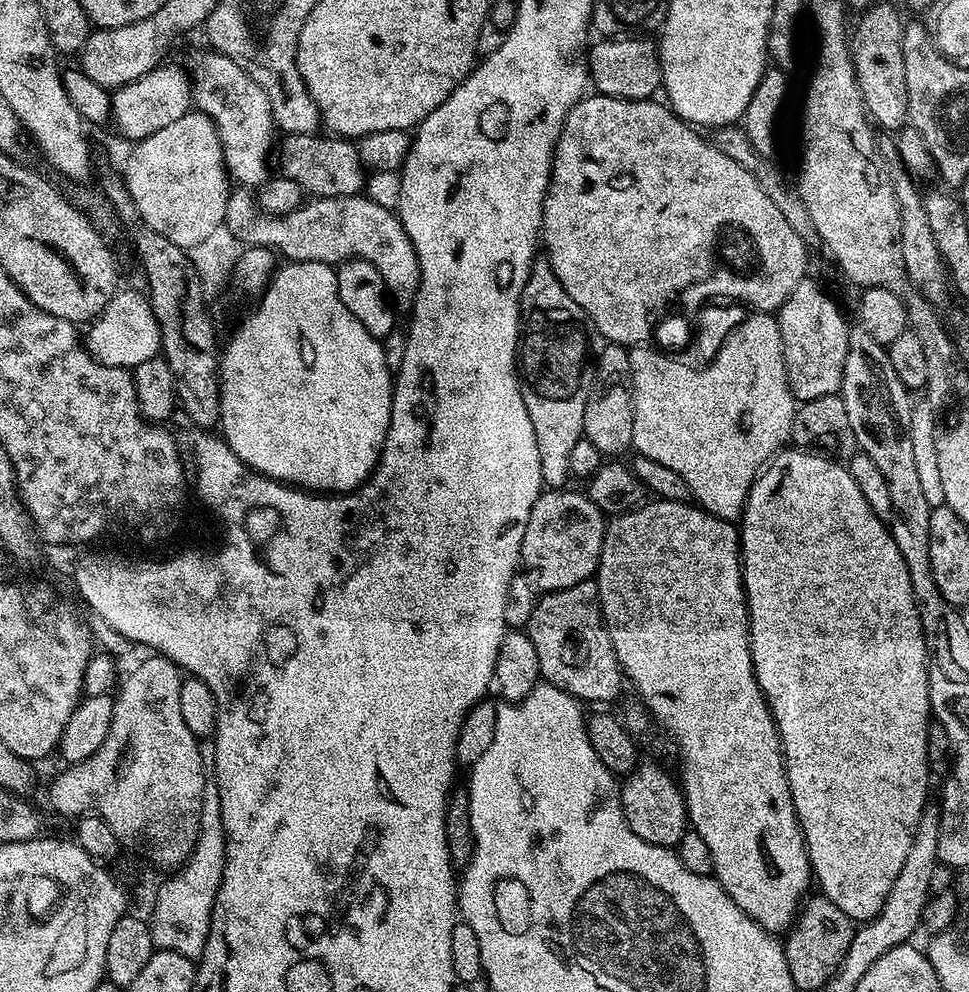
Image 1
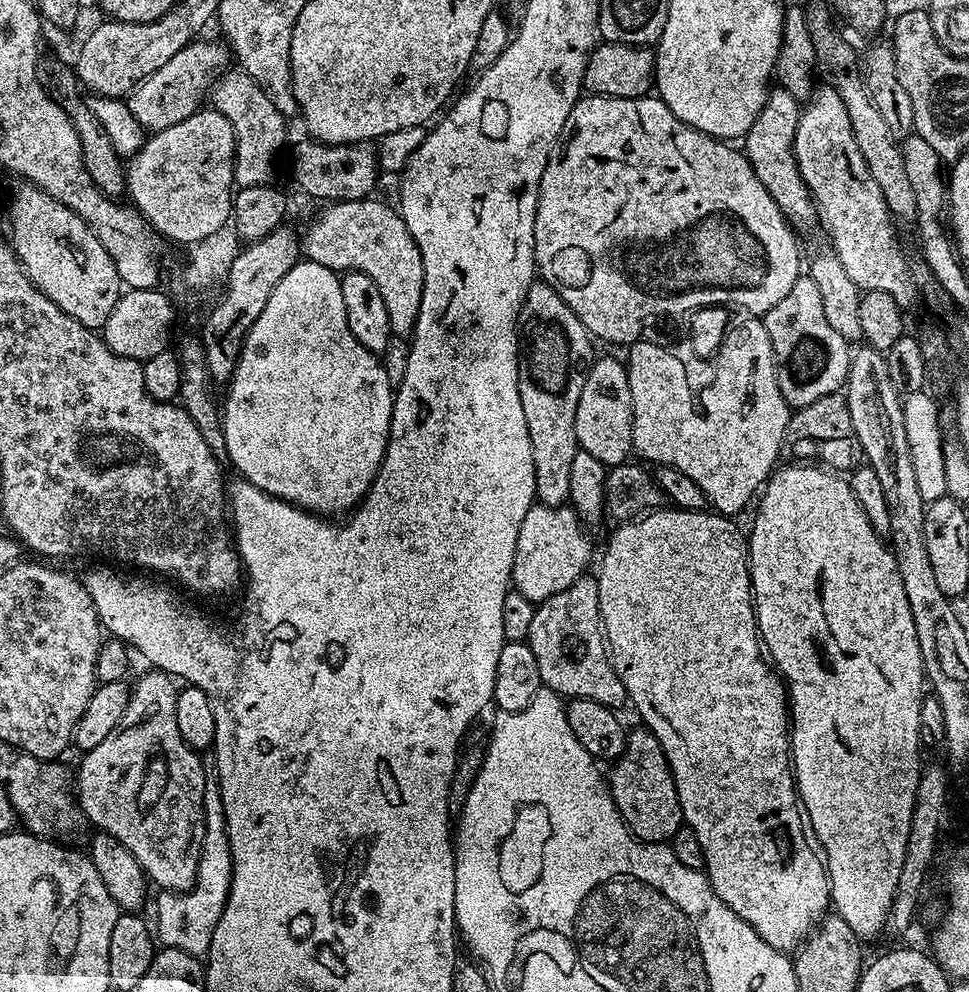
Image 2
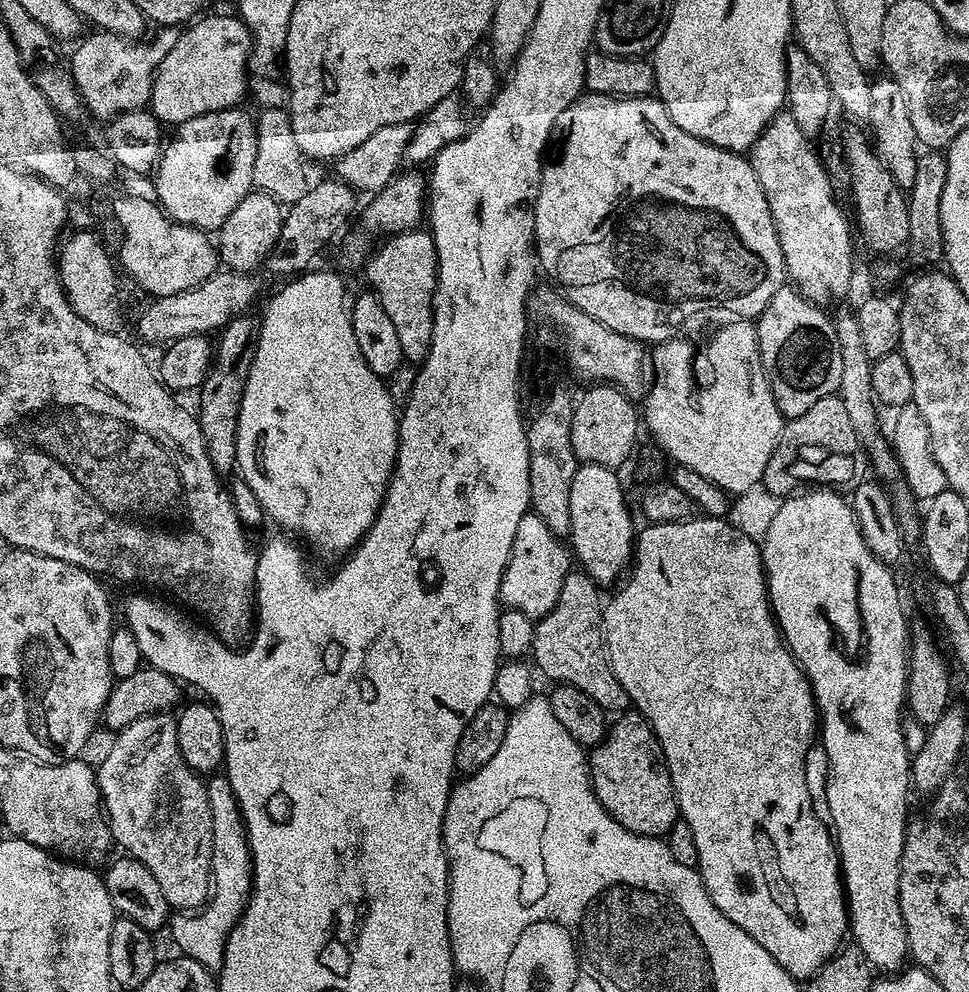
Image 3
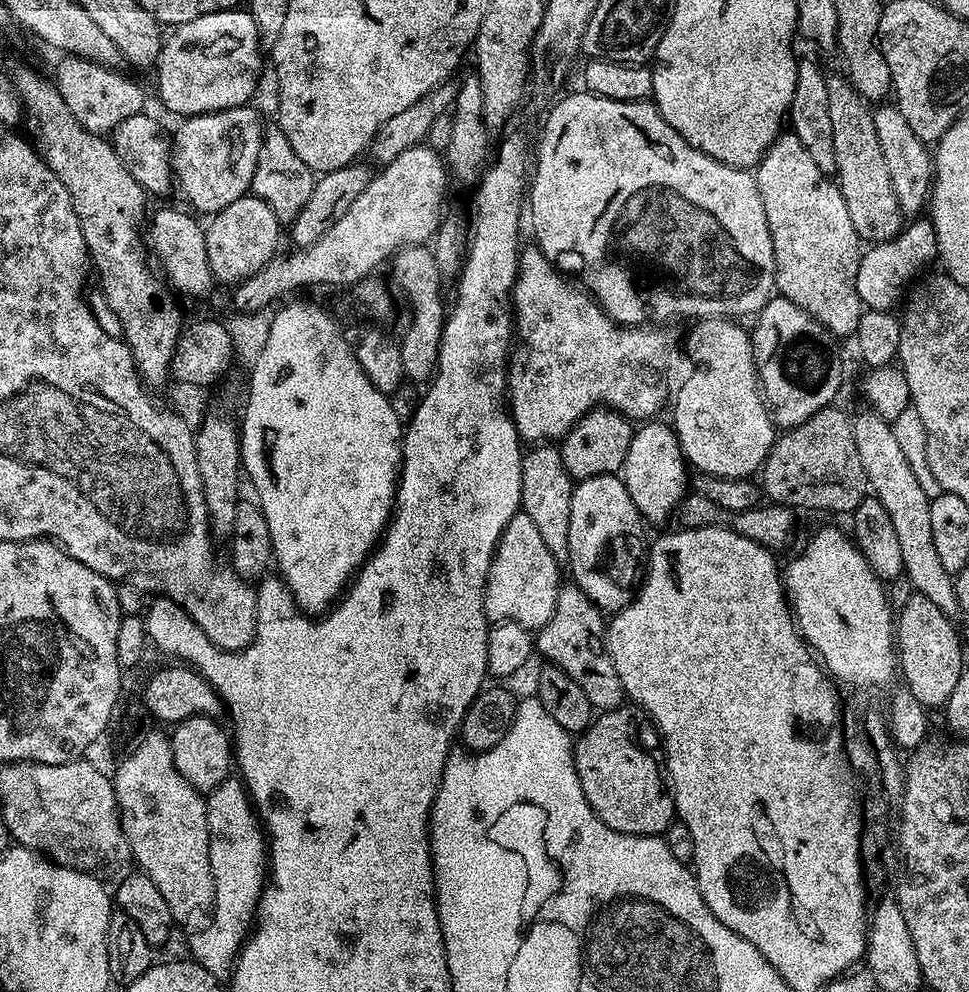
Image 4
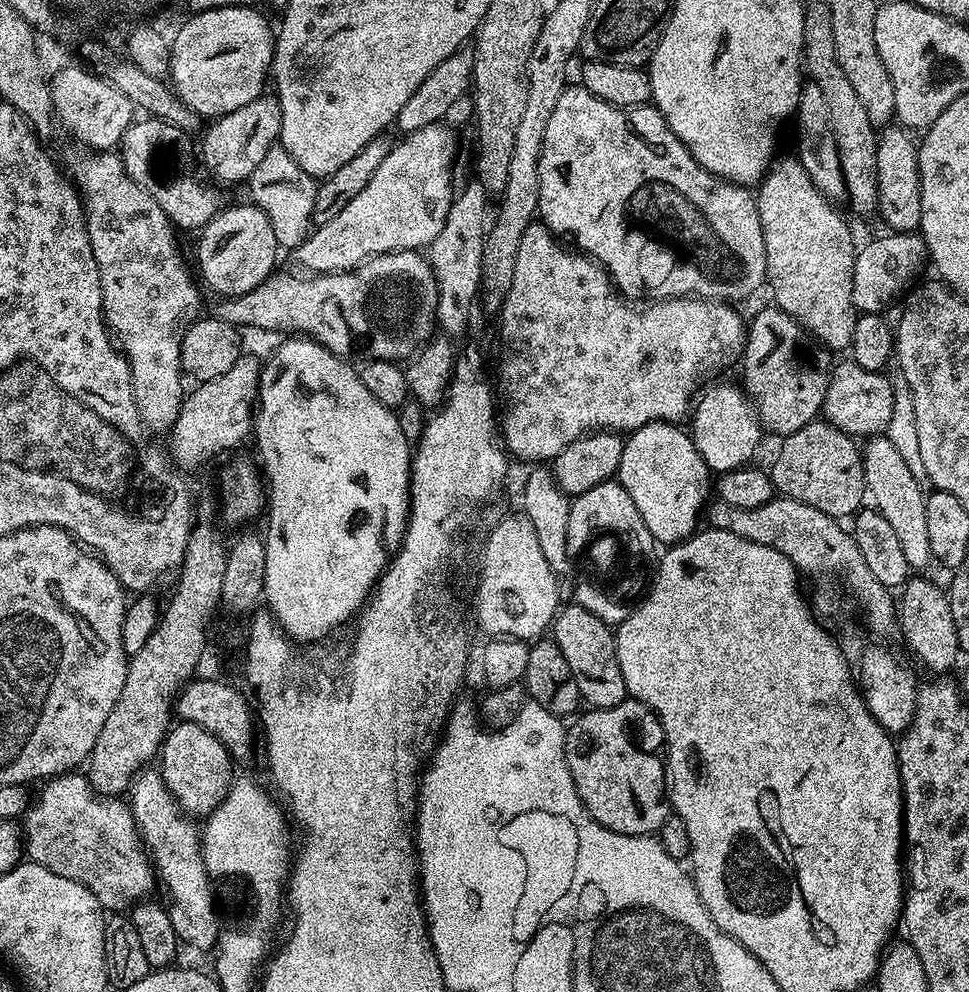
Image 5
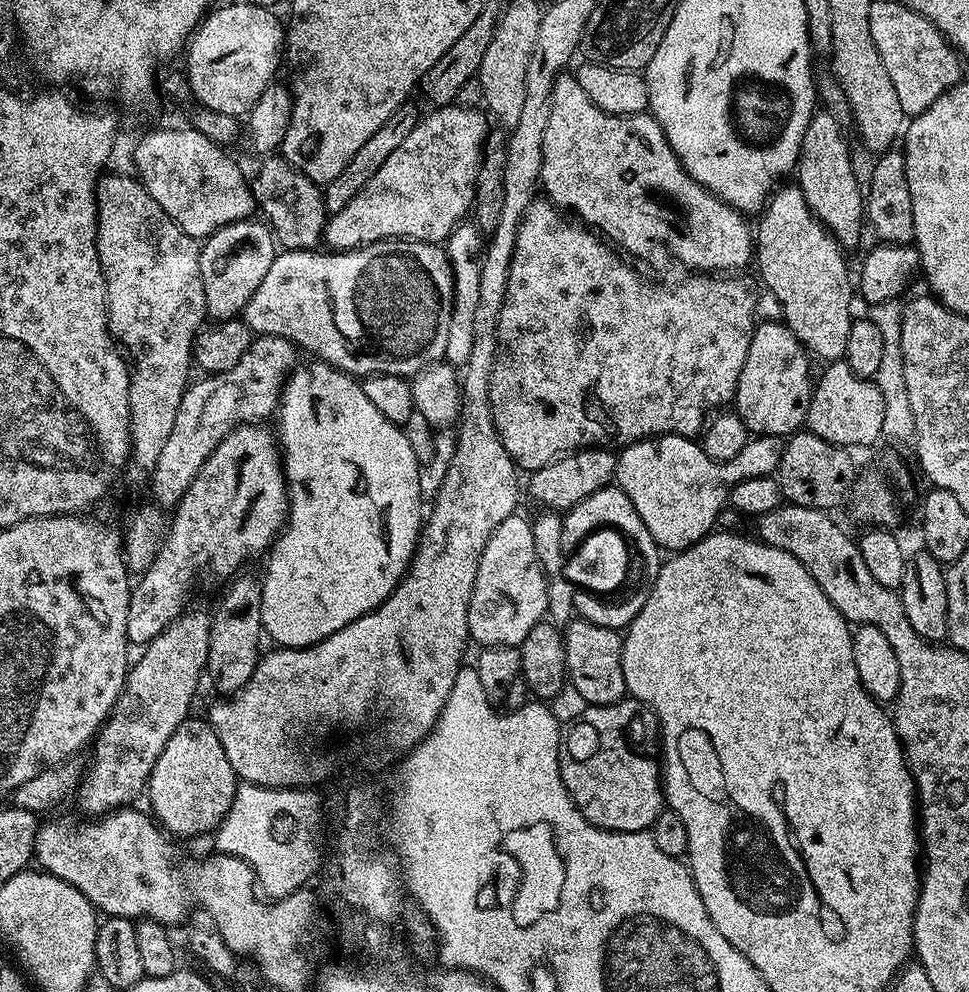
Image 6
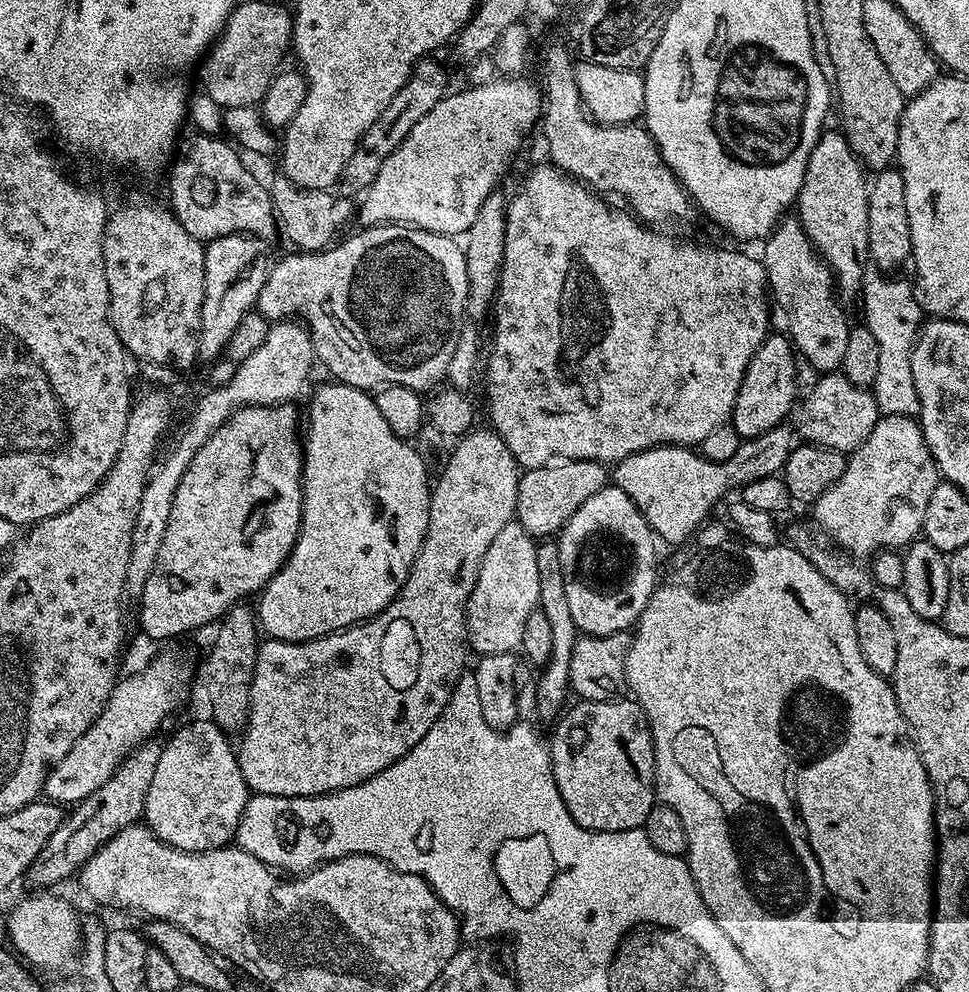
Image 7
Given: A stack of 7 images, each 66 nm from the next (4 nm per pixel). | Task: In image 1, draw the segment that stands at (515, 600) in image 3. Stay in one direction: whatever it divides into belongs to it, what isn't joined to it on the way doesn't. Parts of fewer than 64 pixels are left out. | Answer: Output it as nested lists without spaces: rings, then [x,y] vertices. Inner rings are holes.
[[[541,491],[540,497],[537,498],[530,510],[530,518],[526,522],[526,534],[522,534],[520,559],[523,567],[525,569],[529,568],[527,571],[530,573],[537,589],[544,594],[566,590],[578,582],[593,579],[596,575],[596,569],[600,566],[600,551],[604,541],[606,516],[583,491],[568,491]]]

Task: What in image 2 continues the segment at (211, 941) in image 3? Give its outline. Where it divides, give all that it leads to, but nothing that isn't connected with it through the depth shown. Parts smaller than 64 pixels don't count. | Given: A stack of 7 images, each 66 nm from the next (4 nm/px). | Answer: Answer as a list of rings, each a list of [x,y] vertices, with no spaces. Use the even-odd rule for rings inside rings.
[[[205,771],[204,777],[204,841],[196,882],[183,894],[170,891],[160,894],[156,900],[156,924],[154,920],[154,932],[163,947],[177,948],[197,958],[207,957],[212,931],[218,918],[222,918],[232,881],[232,855],[228,849],[228,826],[224,821],[220,783],[216,781],[215,771]]]

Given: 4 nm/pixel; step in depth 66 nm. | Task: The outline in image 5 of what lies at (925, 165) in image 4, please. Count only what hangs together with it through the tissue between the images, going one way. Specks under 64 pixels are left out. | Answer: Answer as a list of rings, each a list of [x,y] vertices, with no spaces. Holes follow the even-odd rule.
[[[888,126],[876,141],[878,158],[878,216],[884,219],[885,229],[893,233],[915,233],[922,218],[922,194],[918,170],[918,144],[911,140],[903,127]]]

